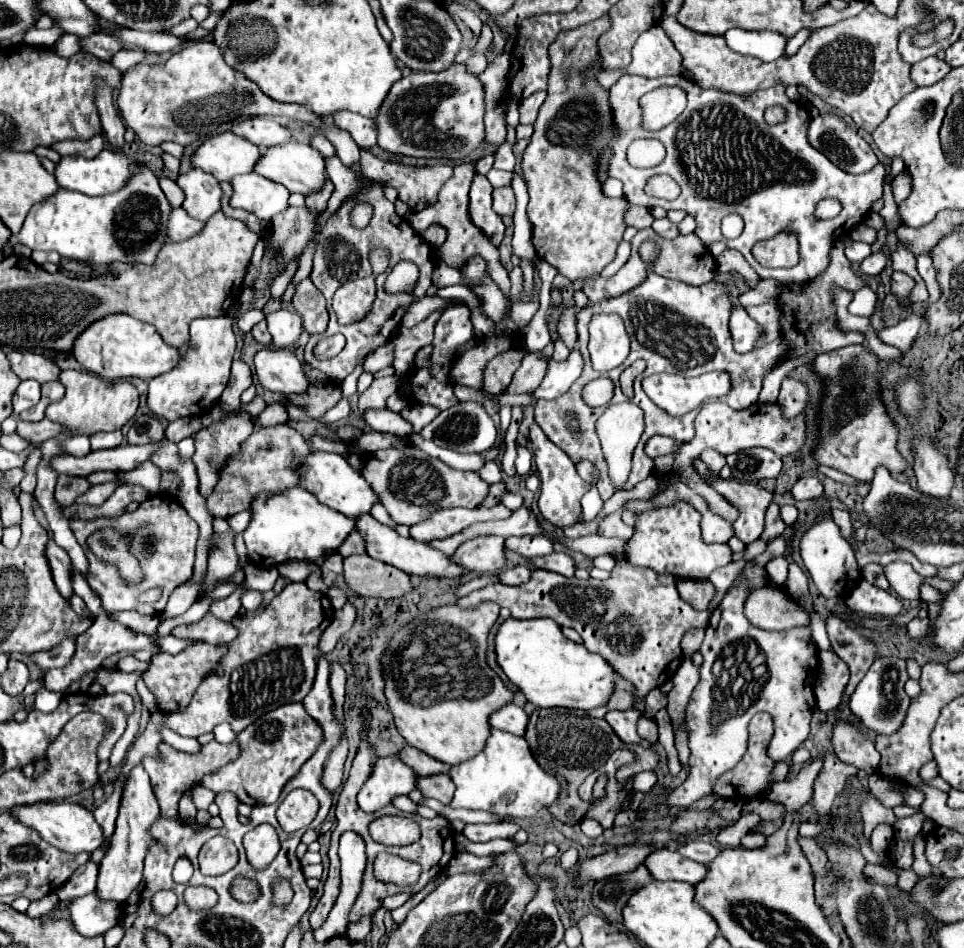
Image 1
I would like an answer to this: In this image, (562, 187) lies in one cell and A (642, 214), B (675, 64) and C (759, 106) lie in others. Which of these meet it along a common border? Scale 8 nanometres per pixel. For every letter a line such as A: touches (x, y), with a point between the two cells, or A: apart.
A: touches (625, 214)
B: touches (598, 82)
C: touches (611, 119)

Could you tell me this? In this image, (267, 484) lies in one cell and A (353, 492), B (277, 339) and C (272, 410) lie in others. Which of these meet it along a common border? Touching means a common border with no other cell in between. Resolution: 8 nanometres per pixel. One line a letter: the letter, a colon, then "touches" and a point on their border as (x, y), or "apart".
A: touches (301, 466)
B: apart
C: touches (271, 426)

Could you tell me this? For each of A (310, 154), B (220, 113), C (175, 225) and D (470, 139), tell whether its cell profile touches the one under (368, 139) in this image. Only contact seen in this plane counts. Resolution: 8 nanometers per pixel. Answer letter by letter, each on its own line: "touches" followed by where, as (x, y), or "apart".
A: apart
B: touches (347, 132)
C: apart
D: touches (377, 130)

